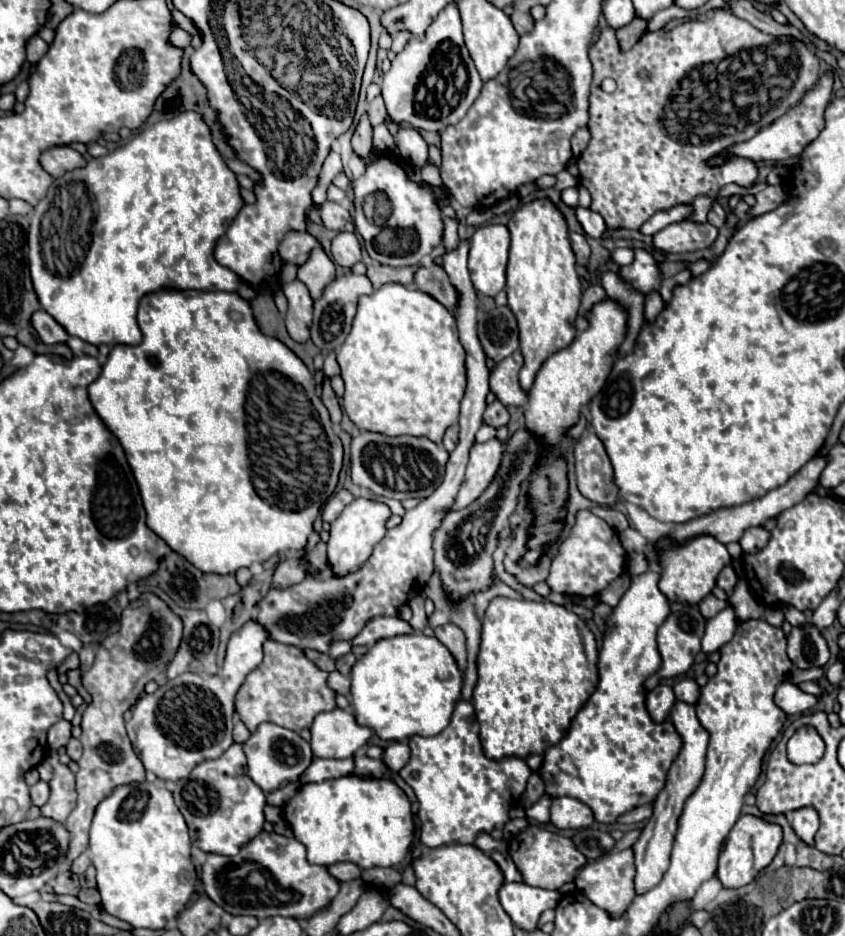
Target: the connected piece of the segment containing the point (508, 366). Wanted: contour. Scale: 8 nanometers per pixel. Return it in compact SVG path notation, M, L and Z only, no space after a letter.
M516 352L498 362L498 366L494 366L490 372L490 392L494 392L504 406L522 406L528 400L526 392L518 384L518 372L522 364L524 358L520 352Z

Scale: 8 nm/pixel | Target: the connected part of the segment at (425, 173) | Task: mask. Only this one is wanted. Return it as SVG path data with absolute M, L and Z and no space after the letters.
M428 162L426 166L422 166L422 168L420 168L420 174L422 174L422 180L426 180L426 182L430 182L430 184L434 184L434 186L442 186L442 188L444 188L444 192L450 196L450 192L448 192L448 190L446 190L446 186L442 184L442 178L440 178L440 172L438 172L436 164Z

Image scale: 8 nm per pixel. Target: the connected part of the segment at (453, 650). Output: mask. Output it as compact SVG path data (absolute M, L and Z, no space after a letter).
M446 624L446 626L436 628L434 634L448 648L448 652L454 656L458 668L466 670L466 638L464 638L464 632L454 624Z

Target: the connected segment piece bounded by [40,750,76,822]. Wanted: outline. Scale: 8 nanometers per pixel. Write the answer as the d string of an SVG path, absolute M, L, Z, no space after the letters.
M50 750L46 760L54 768L54 778L50 780L50 800L40 808L42 816L56 818L58 822L66 822L68 814L76 806L76 788L74 788L74 774L68 766L58 762L56 750Z

